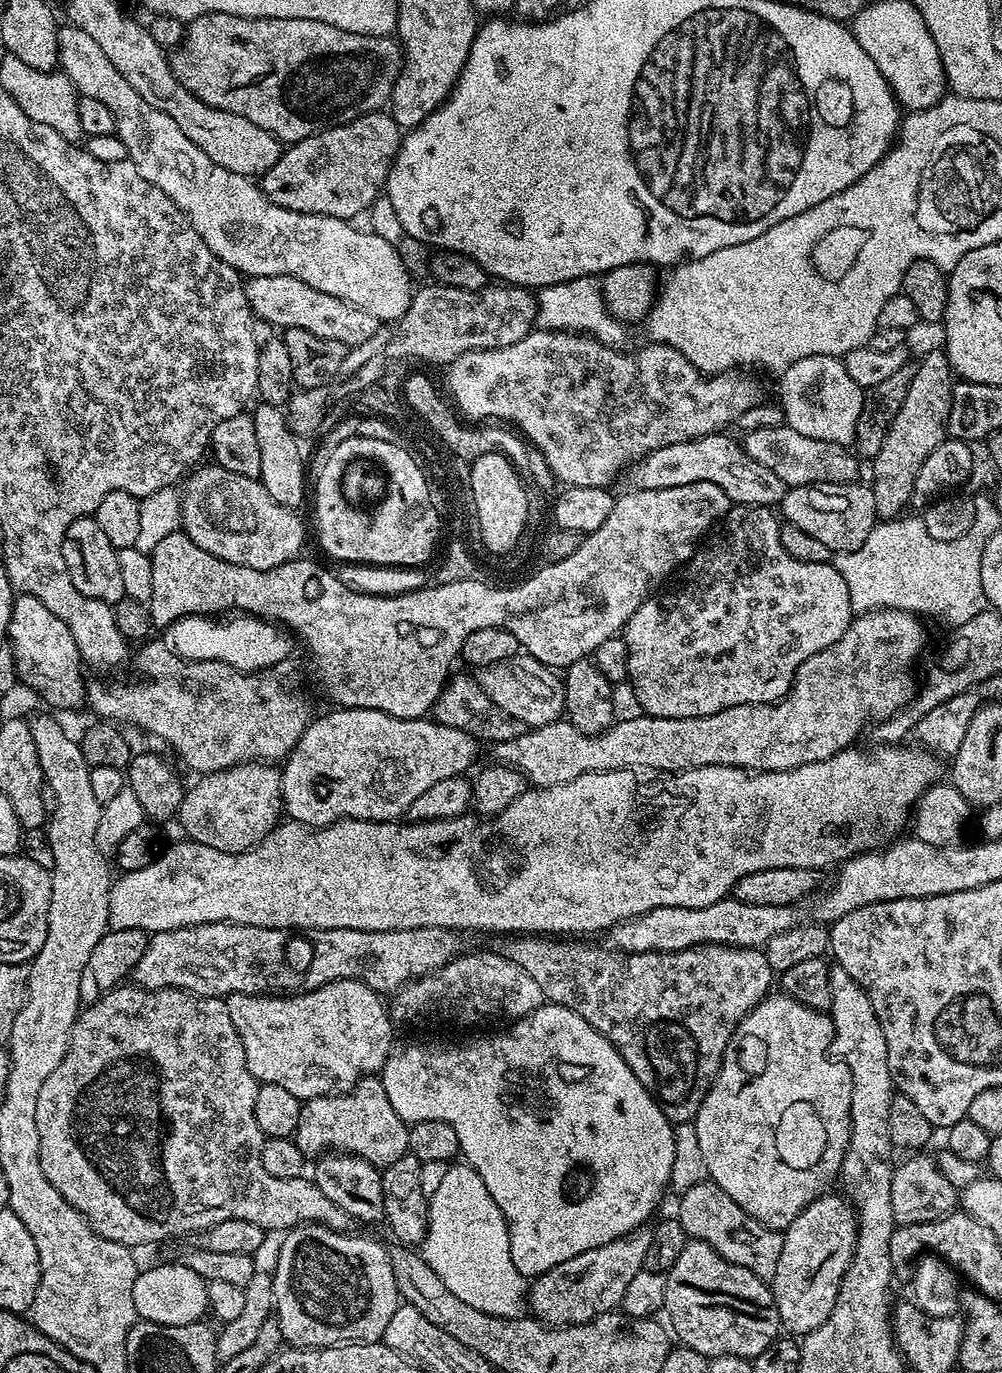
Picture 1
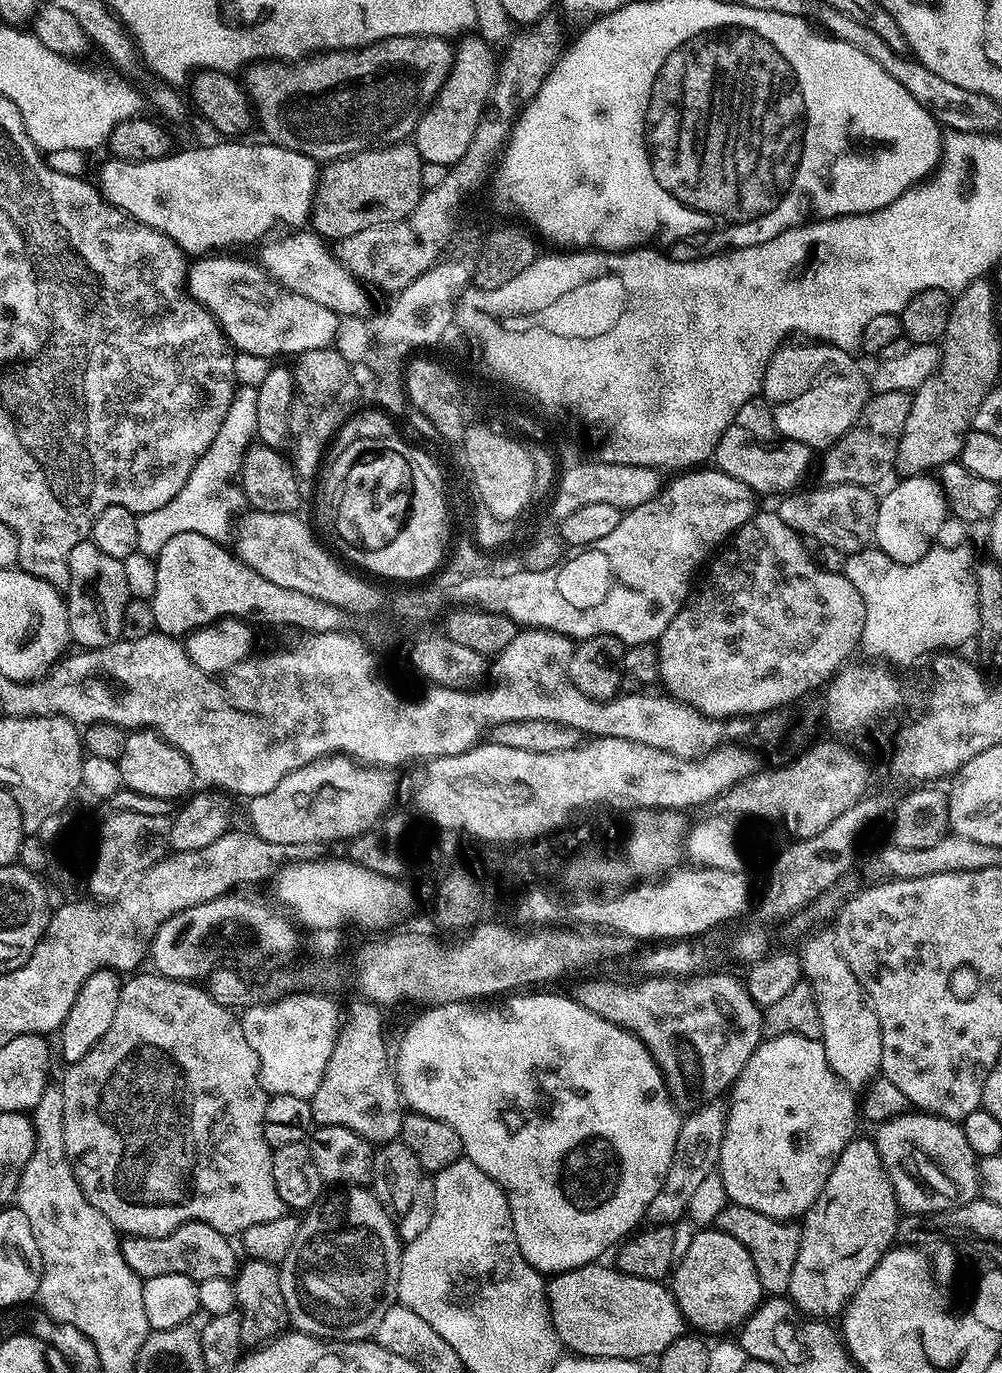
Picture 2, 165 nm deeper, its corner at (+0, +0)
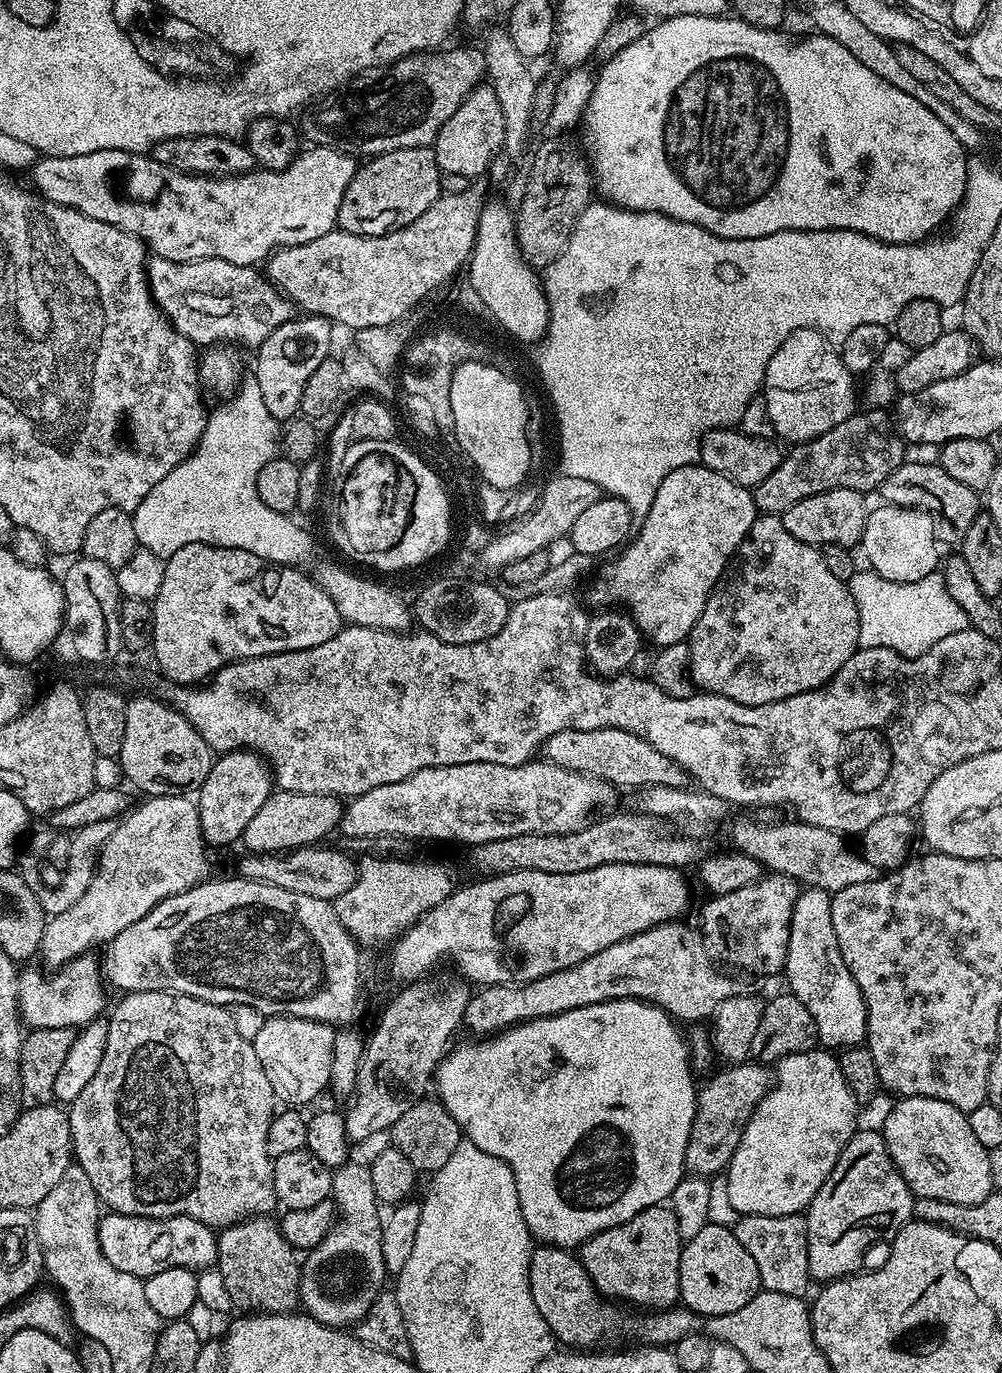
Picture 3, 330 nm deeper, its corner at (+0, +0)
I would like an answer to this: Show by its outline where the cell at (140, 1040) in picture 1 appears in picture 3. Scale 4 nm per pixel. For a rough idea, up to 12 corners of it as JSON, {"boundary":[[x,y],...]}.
{"boundary":[[129,992],[67,1109],[105,1209],[277,1207],[231,1011]]}

